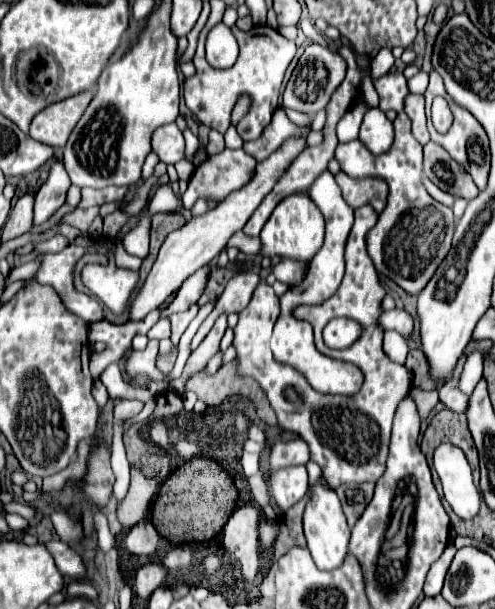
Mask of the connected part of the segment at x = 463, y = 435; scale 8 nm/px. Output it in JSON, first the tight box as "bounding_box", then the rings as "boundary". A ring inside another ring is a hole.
{"bounding_box":[423,410,477,472],"boundary":[[[443,410],[439,412],[433,422],[429,424],[425,436],[423,436],[423,452],[427,456],[427,460],[431,462],[433,458],[433,450],[441,444],[441,442],[453,442],[455,446],[459,446],[465,454],[469,464],[473,466],[473,470],[477,472],[477,462],[475,462],[475,444],[473,438],[469,436],[469,430],[465,428],[465,416],[463,414],[455,414],[453,410]]]}

